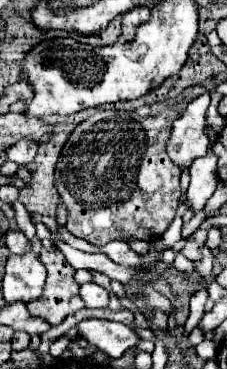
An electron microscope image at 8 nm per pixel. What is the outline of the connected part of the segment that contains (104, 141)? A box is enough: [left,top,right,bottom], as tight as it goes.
[56,109,182,245]

